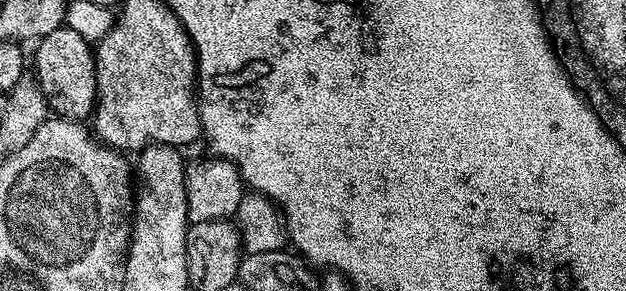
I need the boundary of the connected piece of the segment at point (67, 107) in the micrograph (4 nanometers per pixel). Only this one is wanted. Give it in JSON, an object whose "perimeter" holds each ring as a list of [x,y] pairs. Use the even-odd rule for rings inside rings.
{"perimeter":[[[61,26],[58,30],[41,36],[35,48],[36,69],[34,69],[34,75],[40,84],[42,94],[48,100],[49,109],[57,117],[66,120],[87,121],[93,115],[96,102],[96,61],[93,45],[84,40],[80,34],[76,34],[74,30],[67,26]]]}

